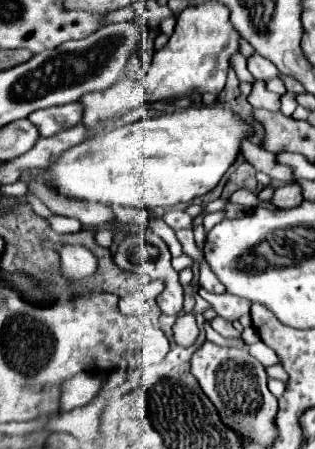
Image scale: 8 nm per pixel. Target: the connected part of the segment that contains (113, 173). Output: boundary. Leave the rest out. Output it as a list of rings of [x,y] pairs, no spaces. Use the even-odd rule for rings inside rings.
[[[187,107],[161,117],[141,119],[131,125],[117,127],[99,135],[93,141],[83,141],[65,151],[59,161],[47,167],[49,183],[67,197],[95,201],[105,205],[121,205],[138,209],[173,207],[177,203],[189,203],[195,197],[209,193],[227,169],[237,161],[241,153],[241,141],[253,135],[253,127],[247,119],[225,107]]]

